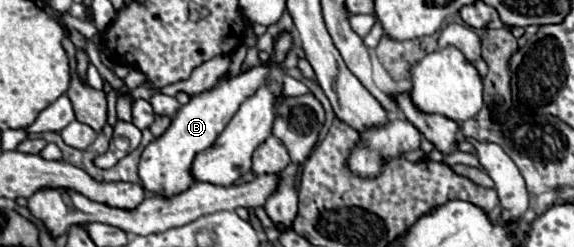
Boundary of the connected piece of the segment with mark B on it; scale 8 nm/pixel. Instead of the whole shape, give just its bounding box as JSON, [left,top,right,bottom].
[139,64,271,196]

